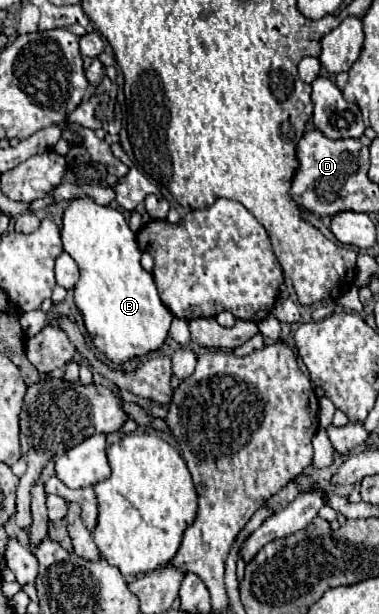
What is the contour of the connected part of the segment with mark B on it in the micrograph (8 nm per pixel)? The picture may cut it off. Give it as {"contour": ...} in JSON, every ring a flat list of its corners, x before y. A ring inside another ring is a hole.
{"contour":[[91,198,71,200,63,216,61,238,63,238,63,250,79,264,81,278,75,284,75,306,83,316,85,328,91,336,91,344,115,364,123,364,137,356,159,350,169,334,169,324,173,320,173,314,161,302,153,276,139,264,141,250,137,248,135,234,131,232,123,214,111,206,99,206]]}

